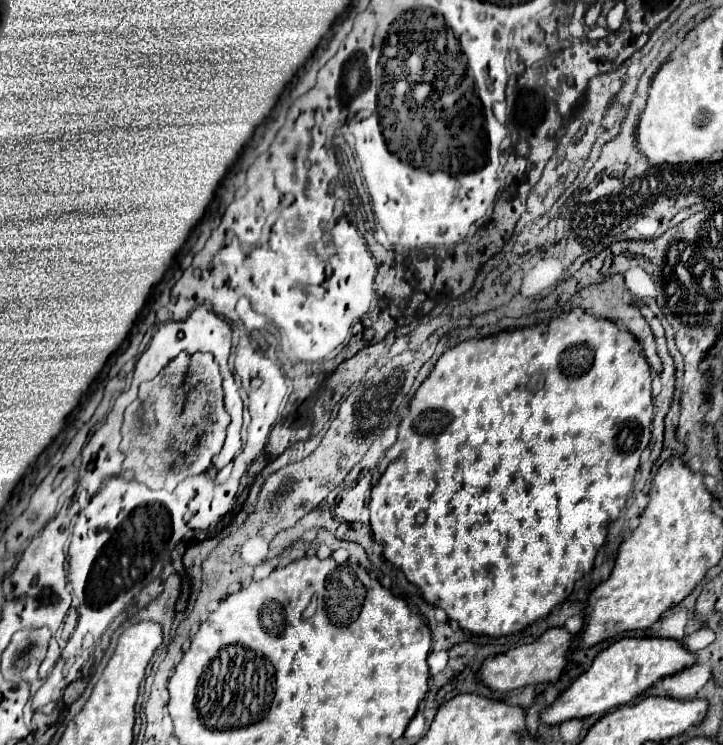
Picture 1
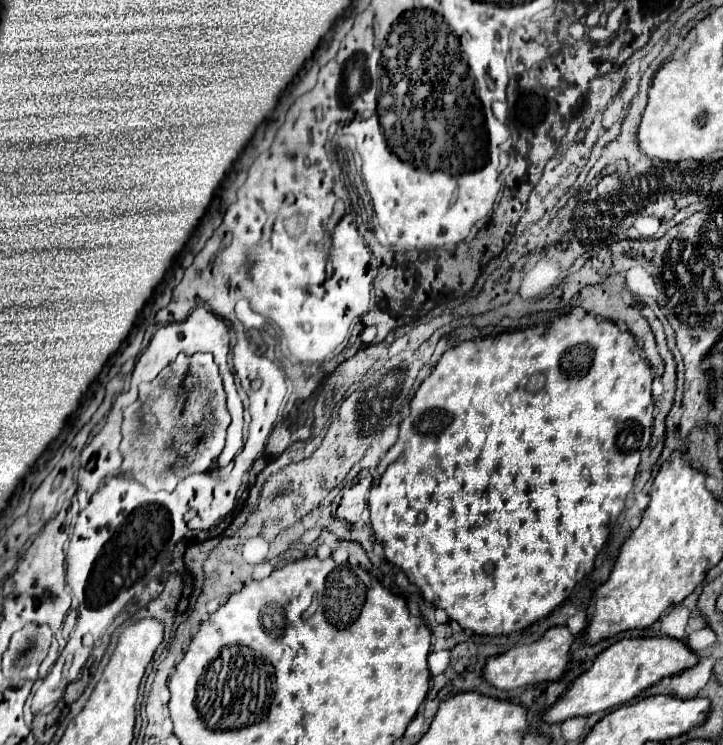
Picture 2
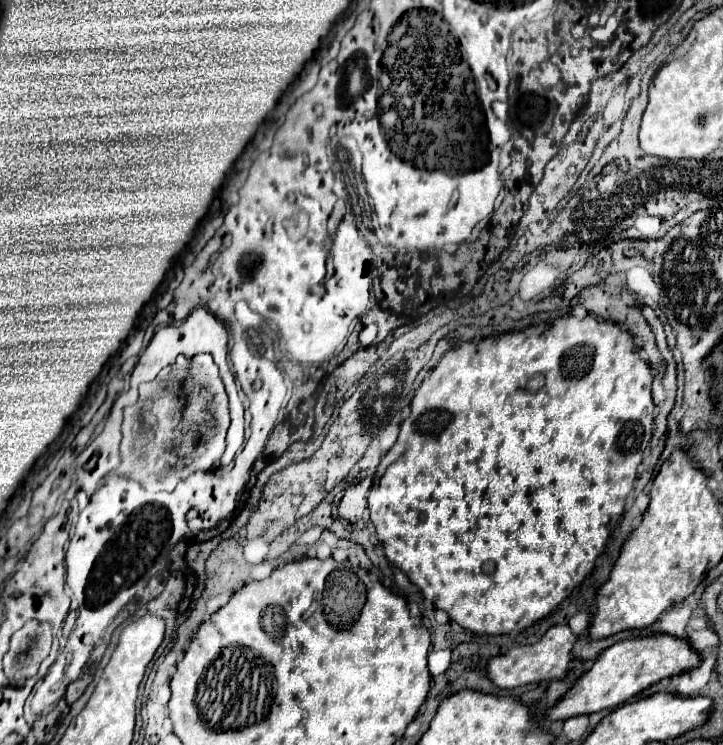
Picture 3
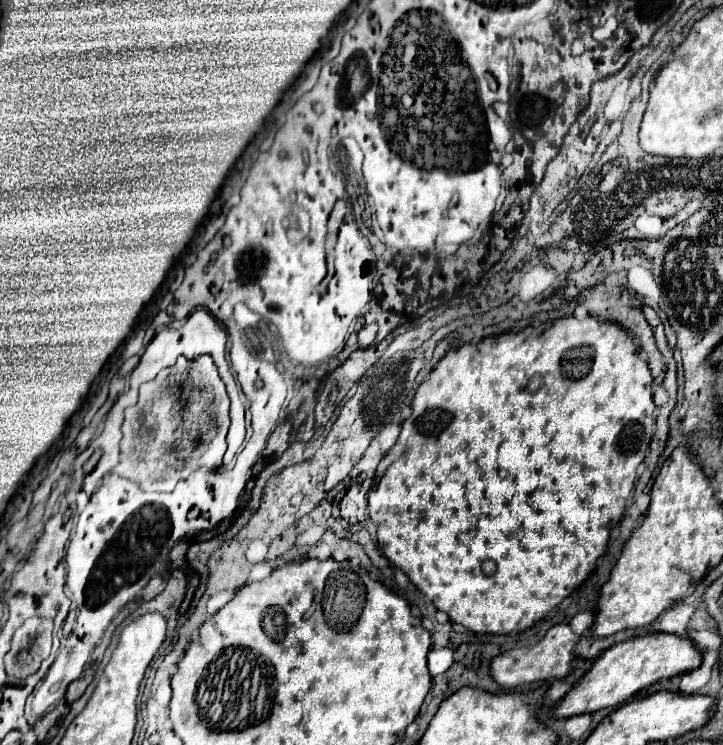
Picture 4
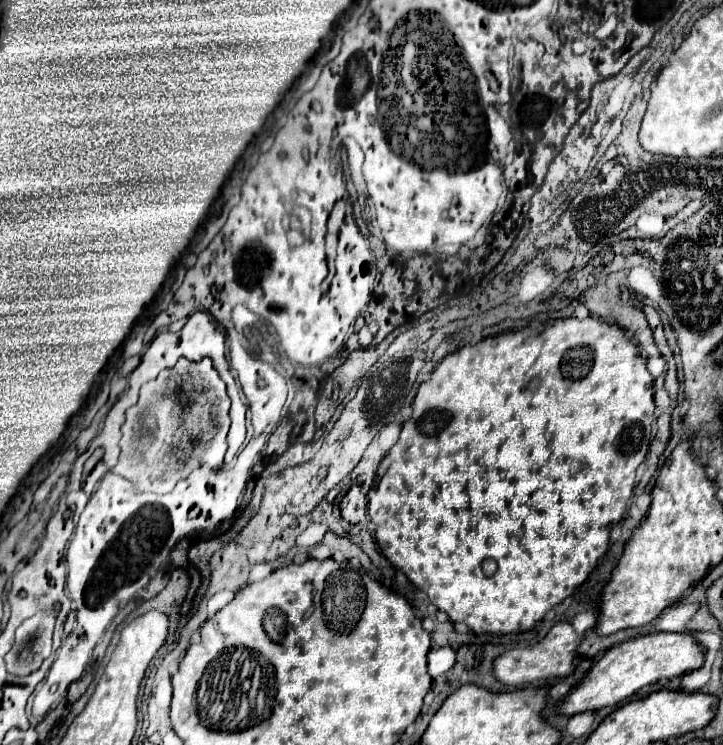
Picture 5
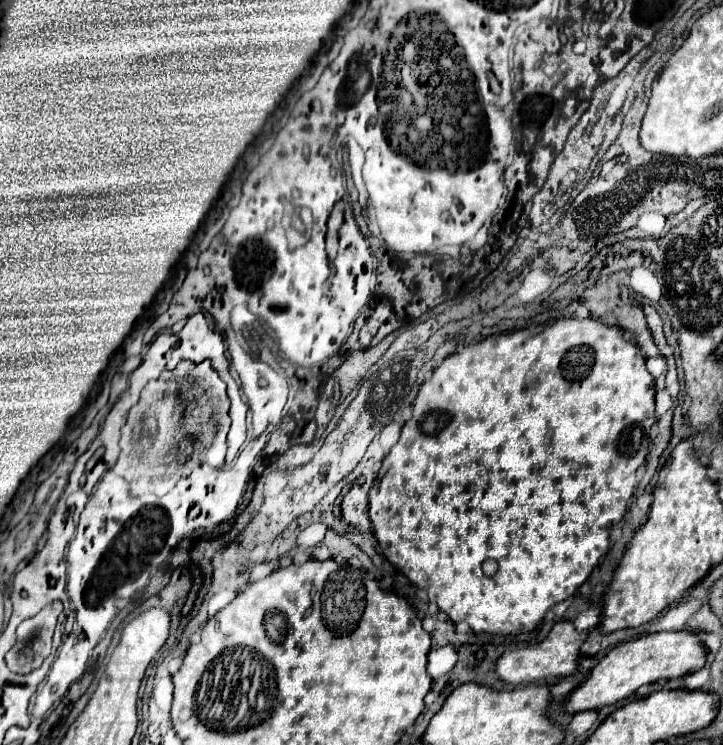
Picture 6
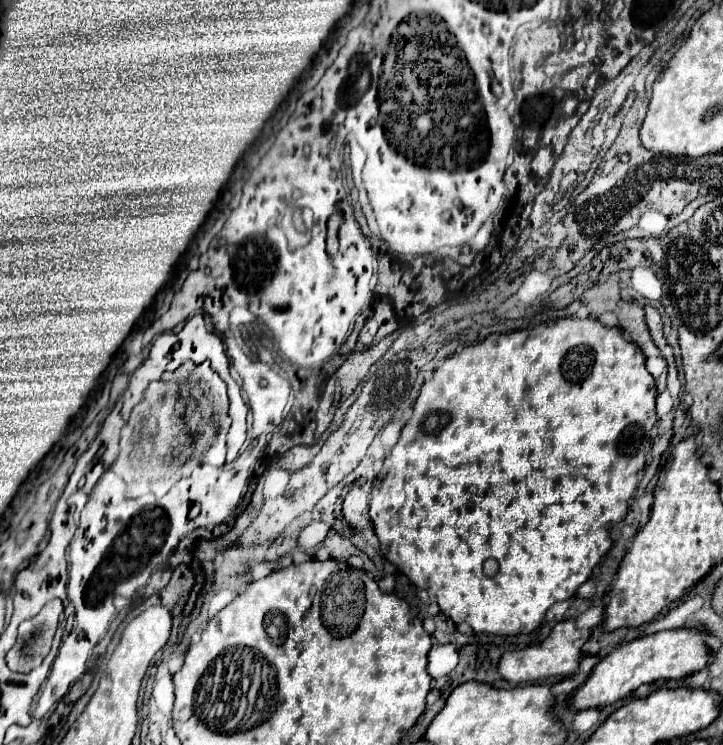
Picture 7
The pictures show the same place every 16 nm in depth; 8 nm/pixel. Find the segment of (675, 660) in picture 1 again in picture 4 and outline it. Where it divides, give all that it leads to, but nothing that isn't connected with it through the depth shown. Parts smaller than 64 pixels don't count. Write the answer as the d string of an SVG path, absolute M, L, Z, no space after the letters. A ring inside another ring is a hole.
M648 634L640 638L632 638L608 648L584 674L584 678L564 696L564 700L554 710L554 716L576 716L584 712L598 712L602 708L618 706L630 700L638 690L650 686L662 678L674 678L686 674L702 664L702 650L694 644L694 640L684 634Z

